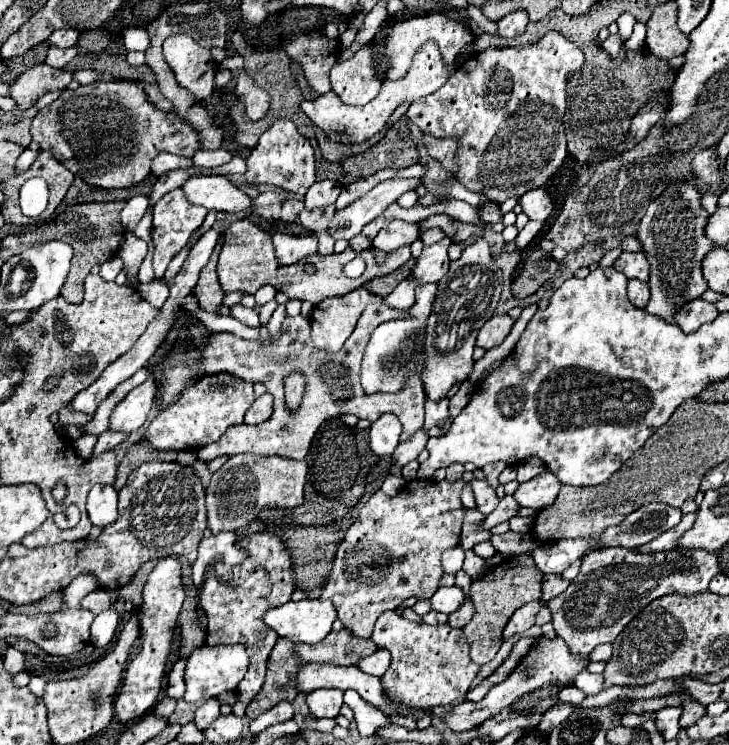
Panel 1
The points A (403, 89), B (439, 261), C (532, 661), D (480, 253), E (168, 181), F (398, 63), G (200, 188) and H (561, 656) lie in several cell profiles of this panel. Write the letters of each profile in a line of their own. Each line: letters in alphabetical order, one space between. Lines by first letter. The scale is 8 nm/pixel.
A
B
C H
D
E
F
G

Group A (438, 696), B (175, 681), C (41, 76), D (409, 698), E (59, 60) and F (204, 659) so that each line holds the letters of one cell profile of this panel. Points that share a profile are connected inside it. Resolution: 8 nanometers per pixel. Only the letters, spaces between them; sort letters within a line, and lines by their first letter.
A D
B
C
E
F

